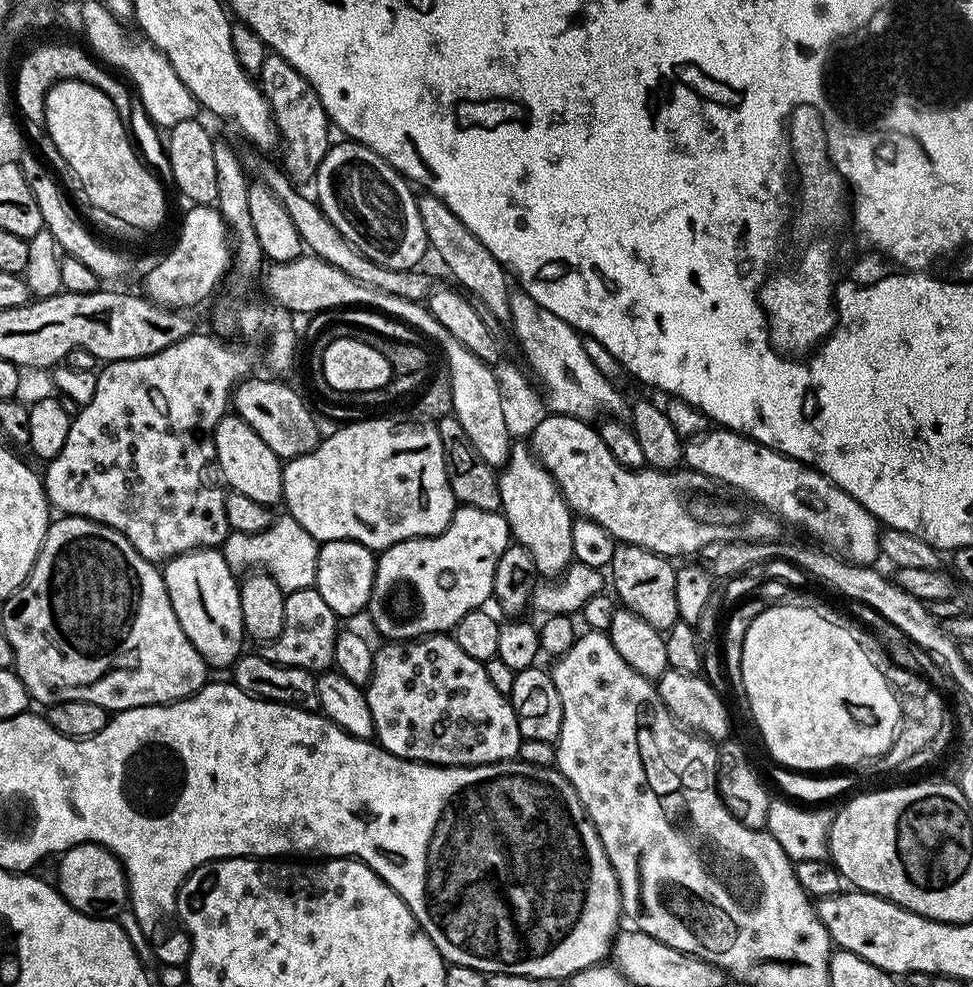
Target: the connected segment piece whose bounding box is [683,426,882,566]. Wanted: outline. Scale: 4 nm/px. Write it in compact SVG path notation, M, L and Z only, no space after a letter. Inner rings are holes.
M716 426L695 442L685 443L683 463L759 504L785 525L805 528L817 545L853 564L872 566L877 563L875 560L881 559L882 528L877 520L858 501L850 498L850 494L801 460L759 444L741 432Z

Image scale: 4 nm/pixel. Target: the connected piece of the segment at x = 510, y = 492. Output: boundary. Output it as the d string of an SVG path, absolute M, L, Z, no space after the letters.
M513 443L512 453L499 469L500 506L508 523L511 539L528 549L537 573L544 578L559 578L574 563L574 513L560 493L554 478L543 468L527 443Z

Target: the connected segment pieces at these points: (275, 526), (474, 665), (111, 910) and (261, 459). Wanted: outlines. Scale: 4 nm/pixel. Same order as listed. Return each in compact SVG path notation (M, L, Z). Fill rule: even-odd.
M287 514L281 516L281 520L280 517L273 519L271 528L258 534L229 531L222 540L222 551L226 562L237 574L244 574L249 570L268 573L276 579L278 586L283 588L285 593L313 587L318 570L320 544L309 532L302 530L302 526L298 526L293 516Z
M441 634L381 645L375 649L374 670L364 693L370 718L374 718L375 743L403 760L436 764L439 768L473 768L519 757L522 737L511 699L498 694L484 664L470 658L455 638Z
M76 844L66 849L59 860L55 883L60 895L75 912L97 918L116 918L125 911L128 904L128 880L124 876L120 859L113 852L101 844Z
M229 414L222 417L216 424L216 433L213 434L212 440L216 443L216 460L220 463L220 472L224 475L224 480L228 483L227 487L231 491L241 492L254 498L254 502L262 502L269 506L281 503L284 494L284 470L281 457L276 456L274 450L270 450L270 446L262 442L262 438L258 438L258 434L241 416Z

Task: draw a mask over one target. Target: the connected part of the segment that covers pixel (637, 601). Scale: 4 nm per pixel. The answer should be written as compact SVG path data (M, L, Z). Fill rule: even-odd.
M617 543L616 553L610 565L610 584L611 587L612 584L616 587L615 599L623 607L638 614L638 618L646 618L650 626L654 626L665 634L676 625L680 618L677 597L674 595L675 577L676 568L669 557L660 556L642 546Z

